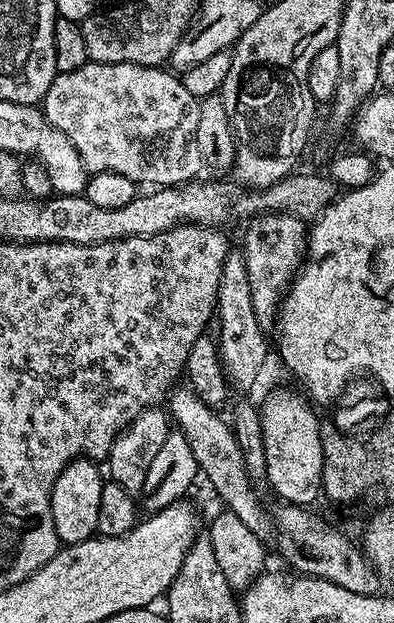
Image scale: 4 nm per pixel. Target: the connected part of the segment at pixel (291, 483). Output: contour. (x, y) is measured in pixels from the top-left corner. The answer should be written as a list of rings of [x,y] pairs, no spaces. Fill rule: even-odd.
[[[295,393],[269,394],[261,402],[260,423],[263,428],[270,488],[275,493],[279,492],[284,502],[307,507],[312,504],[310,501],[321,497],[325,444],[323,445],[323,437],[319,434],[319,421],[314,413],[316,410],[300,397]]]

